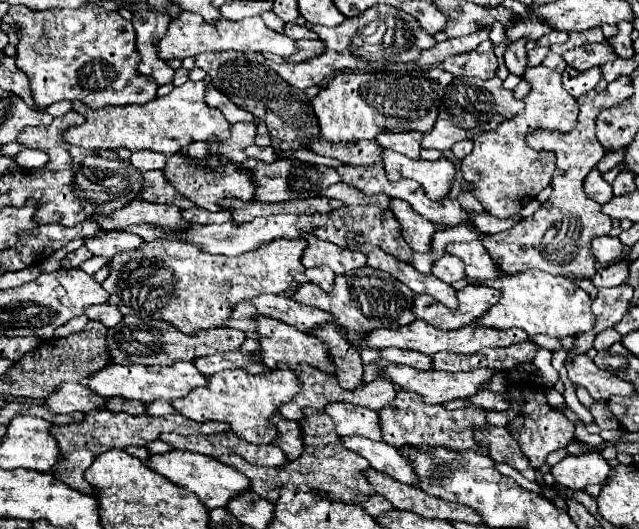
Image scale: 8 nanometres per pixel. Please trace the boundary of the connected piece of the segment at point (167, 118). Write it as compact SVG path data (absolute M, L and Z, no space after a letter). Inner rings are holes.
M201 80L201 82L185 82L183 86L179 88L173 88L167 96L161 96L161 98L155 98L147 104L133 104L133 106L105 106L105 108L99 108L99 110L93 110L89 112L87 104L83 102L73 102L73 110L77 110L79 114L85 114L87 122L83 126L77 126L77 128L69 128L63 136L69 144L73 146L81 146L81 148L109 148L109 150L115 150L115 148L129 148L131 152L135 150L153 150L153 152L161 152L161 154L175 154L179 150L183 150L183 146L195 142L195 140L209 140L209 138L217 138L217 140L229 140L229 134L231 134L231 128L229 128L229 122L223 118L223 114L217 110L217 108L211 108L207 102L205 102L205 94L207 94L207 80Z

